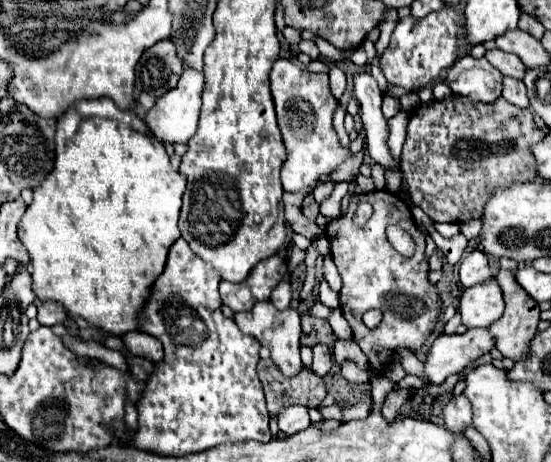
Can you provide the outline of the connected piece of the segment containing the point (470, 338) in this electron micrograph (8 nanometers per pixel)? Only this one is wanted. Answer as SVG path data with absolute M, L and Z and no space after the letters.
M472 328L464 334L442 334L434 340L424 372L430 384L442 384L450 374L462 372L470 362L494 348L494 338L486 328Z

